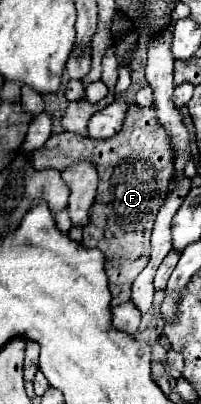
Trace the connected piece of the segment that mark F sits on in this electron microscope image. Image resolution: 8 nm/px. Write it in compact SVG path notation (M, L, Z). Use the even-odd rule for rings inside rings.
M130 104L128 112L126 112L126 120L120 128L118 134L114 134L108 140L92 140L92 138L82 138L78 134L70 134L70 132L62 132L62 134L54 134L48 138L48 142L30 154L30 164L36 170L44 170L44 168L56 168L60 172L66 170L66 164L74 164L74 162L90 162L96 166L98 176L100 176L100 184L98 184L98 196L96 196L96 204L90 210L90 224L84 228L84 248L98 248L104 252L106 256L106 276L110 282L110 292L112 292L112 302L110 306L120 306L124 302L130 300L130 286L132 280L138 276L138 272L142 270L142 266L146 266L148 256L150 256L150 230L154 226L154 218L162 206L162 202L166 200L166 192L168 192L168 180L172 176L172 154L170 154L170 138L168 134L162 130L158 118L156 118L156 110L154 108L140 108L138 104Z

